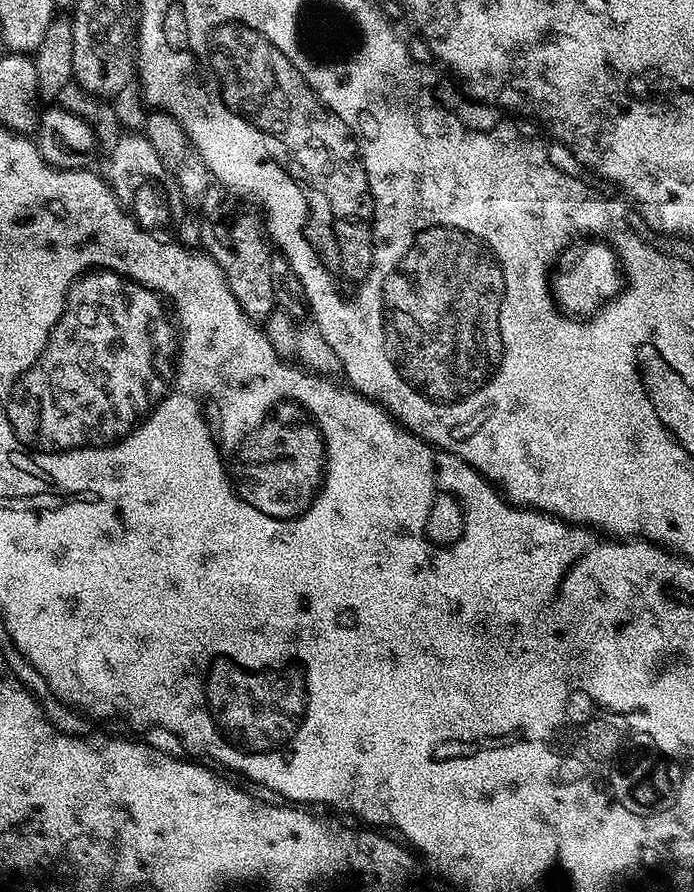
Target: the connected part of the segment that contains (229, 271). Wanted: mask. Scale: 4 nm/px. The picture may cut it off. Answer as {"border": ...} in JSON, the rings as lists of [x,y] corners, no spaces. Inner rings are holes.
{"border":[[[236,216],[220,228],[221,248],[211,249],[210,255],[222,270],[230,286],[230,294],[238,298],[240,309],[257,322],[265,321],[275,309],[274,286],[270,286],[270,262],[274,252],[265,233],[252,220]]]}

